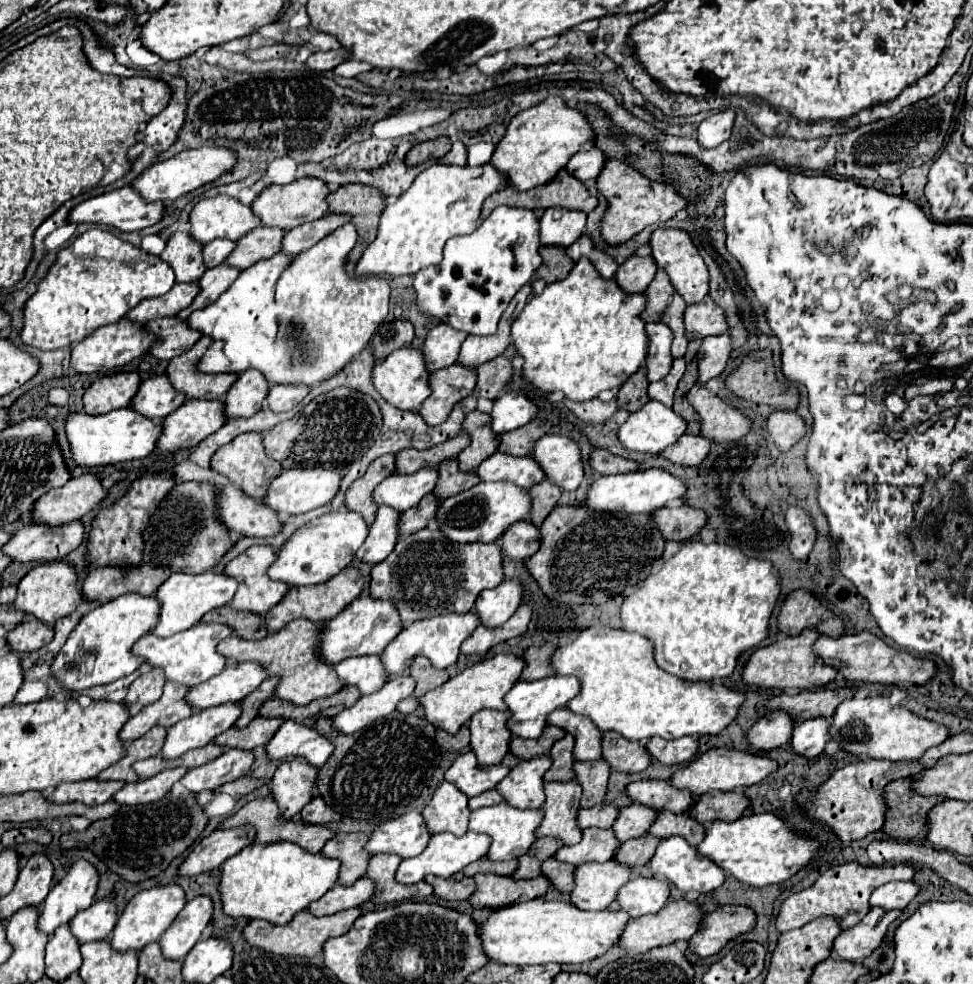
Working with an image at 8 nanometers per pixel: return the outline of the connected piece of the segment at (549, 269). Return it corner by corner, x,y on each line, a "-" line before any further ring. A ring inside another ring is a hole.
542,246
540,254
542,254
542,266
538,268
536,276
544,278
546,282
556,282
566,278
574,268
574,260
566,256
564,246

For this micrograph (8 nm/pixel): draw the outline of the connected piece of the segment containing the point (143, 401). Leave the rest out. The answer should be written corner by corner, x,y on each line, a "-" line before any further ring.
162,374
142,382
138,394
134,396
132,408
154,422
162,422
170,412
182,406
184,400
186,400
186,394
174,390
168,376

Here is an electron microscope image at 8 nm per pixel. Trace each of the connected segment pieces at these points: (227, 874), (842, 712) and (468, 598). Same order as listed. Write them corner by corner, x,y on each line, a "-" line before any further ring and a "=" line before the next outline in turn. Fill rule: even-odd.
294,842
250,844
222,866
222,902
224,912
232,918
262,918
272,924
290,922
300,910
322,898
336,882
340,872
338,858
310,854
=
872,696
864,700
844,700
832,718
830,726
832,740
844,746
846,752
860,758
876,758
876,760
918,760
928,748
942,744
950,732
946,726
930,722
906,706
890,704
886,696
=
430,526
416,534
402,536
394,552
372,568
370,594
372,598
394,600
402,622
410,624
438,614
470,612
478,594
498,586
502,580
502,552
496,542
458,544
446,538
436,526

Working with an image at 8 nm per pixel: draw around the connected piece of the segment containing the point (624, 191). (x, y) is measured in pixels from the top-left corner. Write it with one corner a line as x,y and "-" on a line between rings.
608,160
602,174
598,176
598,190
606,196
608,200
608,210
602,220
602,236
610,244
622,244
642,232
650,224
666,222
676,216
682,208
688,206
688,200
672,186
664,182
654,182
648,180
644,174
640,174
636,168
628,166
626,162
620,160

